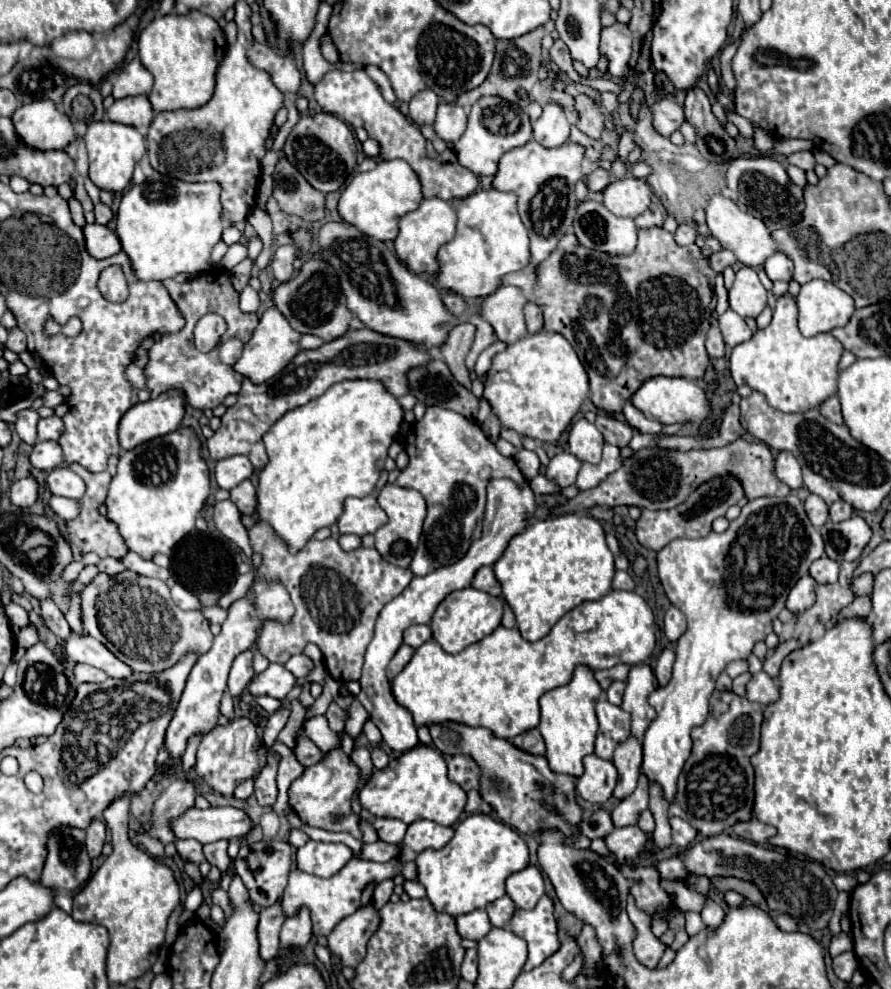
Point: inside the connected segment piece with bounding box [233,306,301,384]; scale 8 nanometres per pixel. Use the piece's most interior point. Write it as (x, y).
(274, 343)

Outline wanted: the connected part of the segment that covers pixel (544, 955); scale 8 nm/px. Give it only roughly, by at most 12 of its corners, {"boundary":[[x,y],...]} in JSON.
{"boundary":[[553,902],[515,910],[509,928],[527,942],[525,970],[559,950]]}

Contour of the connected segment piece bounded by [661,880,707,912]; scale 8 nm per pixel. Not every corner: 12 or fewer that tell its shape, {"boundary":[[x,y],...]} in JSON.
{"boundary":[[661,880],[675,906],[701,912],[705,894],[689,890],[681,880]]}

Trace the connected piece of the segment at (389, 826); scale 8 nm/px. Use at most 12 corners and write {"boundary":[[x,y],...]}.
{"boundary":[[375,818],[383,842],[403,842],[407,824],[395,818]]}

